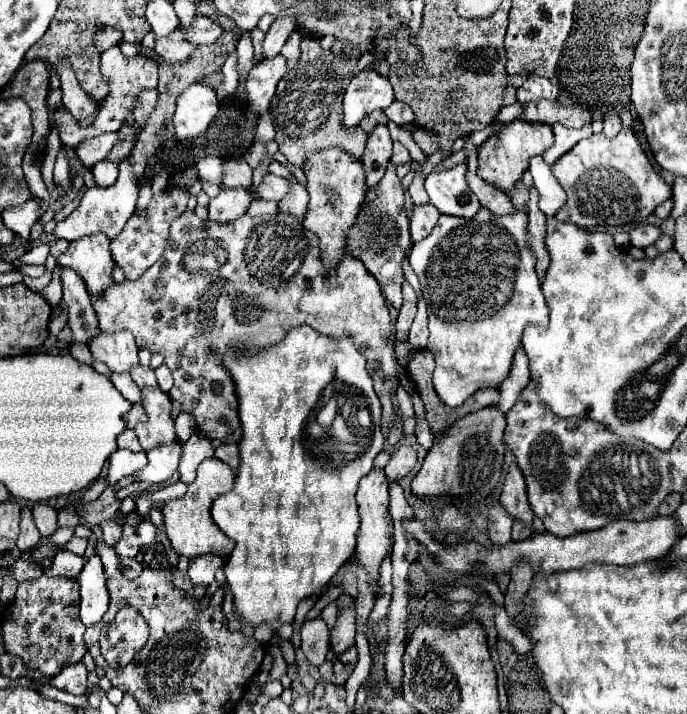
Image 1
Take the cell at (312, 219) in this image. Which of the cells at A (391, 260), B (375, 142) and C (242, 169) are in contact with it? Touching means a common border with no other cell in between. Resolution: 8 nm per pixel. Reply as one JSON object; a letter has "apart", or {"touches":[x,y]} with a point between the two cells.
{"A":{"touches":[349,229]},"B":{"touches":[364,174]},"C":"apart"}

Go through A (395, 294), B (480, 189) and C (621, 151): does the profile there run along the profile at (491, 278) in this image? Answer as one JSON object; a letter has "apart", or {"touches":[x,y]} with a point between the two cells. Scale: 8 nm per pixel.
{"A":"apart","B":{"touches":[495,214]},"C":"apart"}

